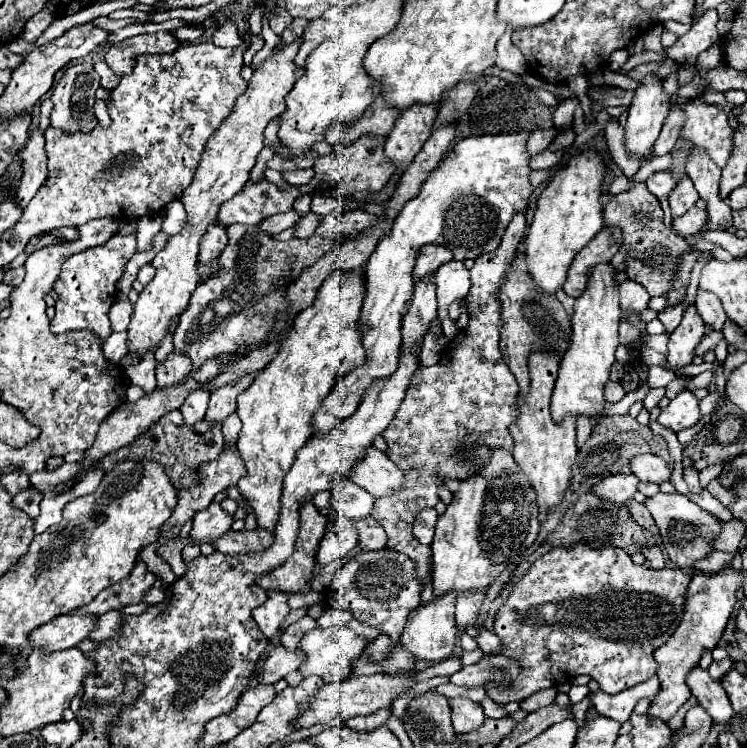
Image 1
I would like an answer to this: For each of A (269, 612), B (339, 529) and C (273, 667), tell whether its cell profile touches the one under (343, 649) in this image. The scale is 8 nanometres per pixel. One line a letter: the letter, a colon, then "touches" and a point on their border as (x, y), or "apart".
A: apart
B: apart
C: touches (301, 659)

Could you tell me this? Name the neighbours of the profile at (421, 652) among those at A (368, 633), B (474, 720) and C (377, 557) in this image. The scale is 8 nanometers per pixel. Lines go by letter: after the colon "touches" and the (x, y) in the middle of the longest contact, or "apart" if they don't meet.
A: apart
B: apart
C: touches (408, 614)

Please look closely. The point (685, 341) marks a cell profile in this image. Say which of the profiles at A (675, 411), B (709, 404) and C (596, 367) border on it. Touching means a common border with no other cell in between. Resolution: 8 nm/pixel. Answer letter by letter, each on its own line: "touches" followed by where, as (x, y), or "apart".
A: apart
B: apart
C: apart

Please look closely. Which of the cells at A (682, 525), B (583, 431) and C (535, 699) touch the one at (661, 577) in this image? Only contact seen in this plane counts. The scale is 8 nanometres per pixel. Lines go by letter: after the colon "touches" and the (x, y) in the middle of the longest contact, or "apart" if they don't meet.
A: touches (683, 569)
B: apart
C: touches (537, 691)

